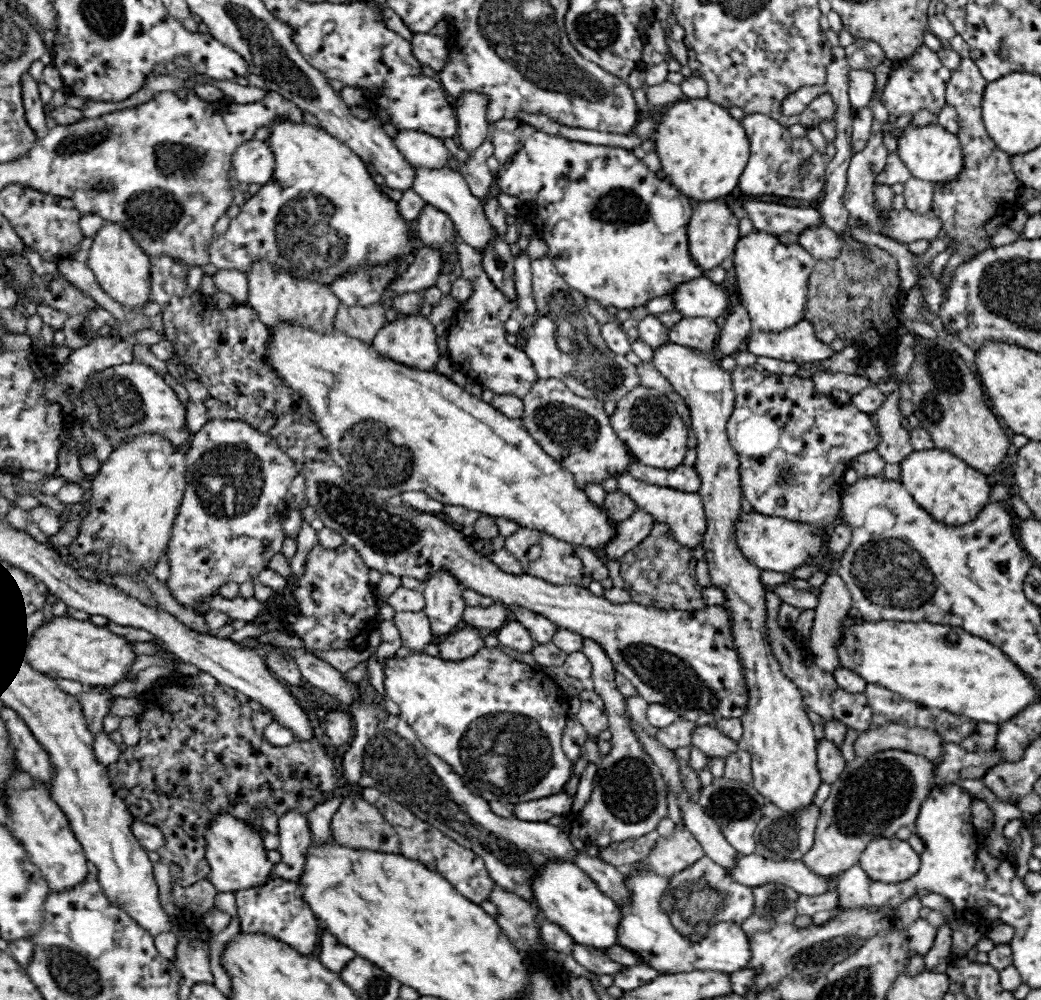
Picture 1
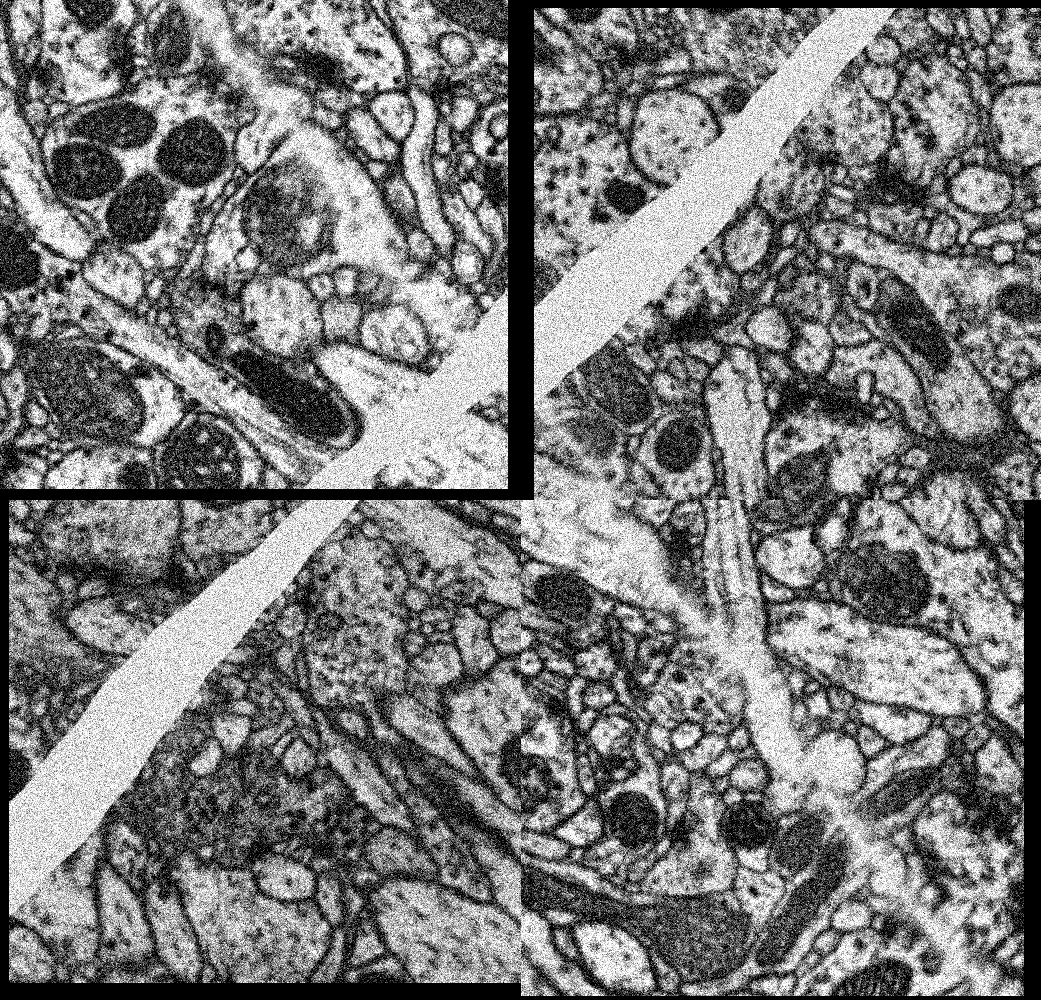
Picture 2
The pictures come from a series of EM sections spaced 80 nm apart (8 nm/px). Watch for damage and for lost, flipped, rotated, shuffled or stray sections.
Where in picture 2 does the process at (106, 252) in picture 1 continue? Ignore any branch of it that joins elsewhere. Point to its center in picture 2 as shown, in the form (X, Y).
(116, 274)

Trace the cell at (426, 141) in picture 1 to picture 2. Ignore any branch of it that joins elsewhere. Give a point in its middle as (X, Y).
(393, 111)

